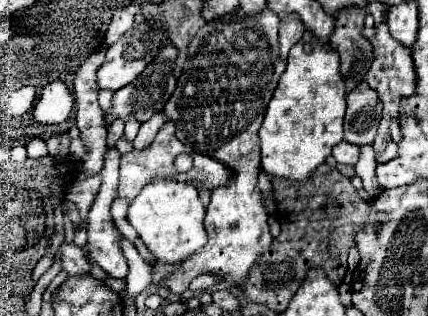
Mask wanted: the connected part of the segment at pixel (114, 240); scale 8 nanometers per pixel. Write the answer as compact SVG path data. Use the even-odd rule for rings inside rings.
M115 146L107 148L105 152L105 166L101 170L101 188L99 188L99 194L91 206L91 212L89 212L89 222L87 222L87 232L89 232L89 238L87 238L87 248L89 248L89 258L99 264L111 278L125 278L127 272L129 272L129 266L127 266L127 258L121 250L121 234L111 218L111 202L115 198L115 188L117 188L117 182L119 182L119 150Z

